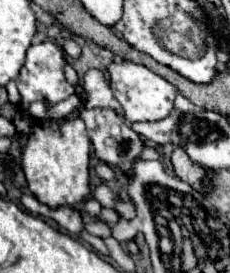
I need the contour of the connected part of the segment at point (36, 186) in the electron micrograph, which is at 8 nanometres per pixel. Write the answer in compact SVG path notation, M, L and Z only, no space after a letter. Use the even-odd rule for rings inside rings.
M70 119L58 125L58 121L44 121L32 133L22 149L22 171L28 181L28 189L32 195L56 209L64 205L82 203L90 195L90 177L88 177L88 155L90 155L90 139L86 135L86 127L82 119Z

